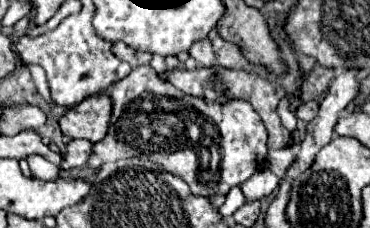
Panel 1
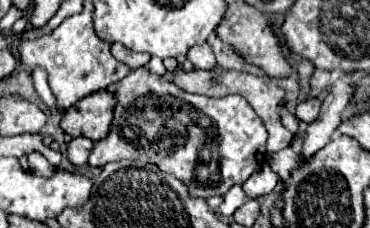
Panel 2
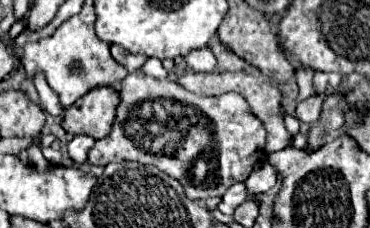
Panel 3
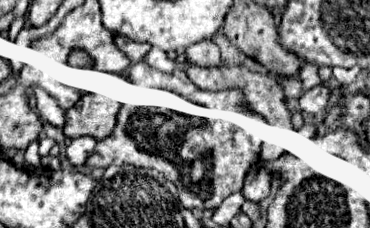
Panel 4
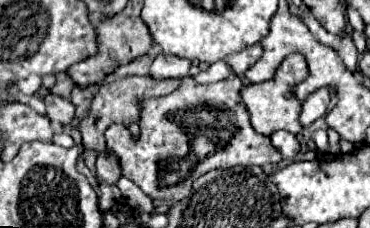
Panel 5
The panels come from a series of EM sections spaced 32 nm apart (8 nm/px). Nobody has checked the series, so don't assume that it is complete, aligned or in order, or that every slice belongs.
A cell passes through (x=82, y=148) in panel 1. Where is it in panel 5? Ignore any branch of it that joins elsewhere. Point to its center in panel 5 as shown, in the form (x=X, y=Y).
(x=288, y=145)

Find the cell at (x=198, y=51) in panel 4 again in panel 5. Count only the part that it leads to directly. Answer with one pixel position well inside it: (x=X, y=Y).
(x=168, y=67)

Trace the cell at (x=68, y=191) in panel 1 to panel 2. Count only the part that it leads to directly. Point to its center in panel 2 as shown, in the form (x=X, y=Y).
(x=40, y=199)

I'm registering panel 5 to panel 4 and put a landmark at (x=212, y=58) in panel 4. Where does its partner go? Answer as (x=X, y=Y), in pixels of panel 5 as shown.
(x=161, y=66)

